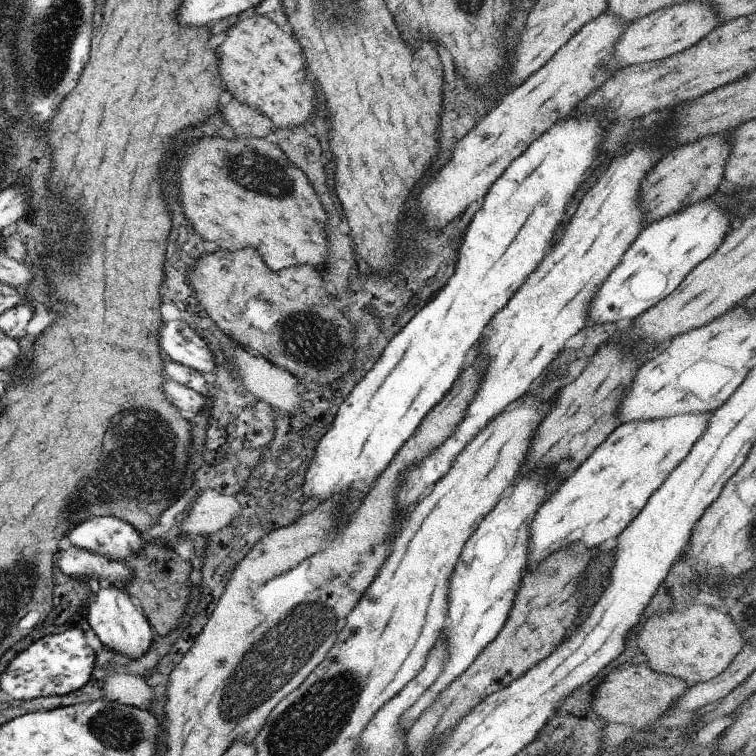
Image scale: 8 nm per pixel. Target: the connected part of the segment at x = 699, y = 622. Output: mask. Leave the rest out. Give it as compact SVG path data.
M684 598L678 601L678 606L673 612L654 615L644 624L642 630L638 631L637 645L647 656L649 667L656 672L672 675L685 680L690 686L696 683L705 683L722 674L730 663L742 650L744 640L739 626L729 613L722 613L700 602L686 602Z

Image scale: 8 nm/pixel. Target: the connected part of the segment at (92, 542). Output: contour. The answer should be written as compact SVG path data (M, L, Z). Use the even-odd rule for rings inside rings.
M115 516L94 517L77 524L68 534L66 544L92 553L116 556L120 562L132 559L145 547L141 534L129 522Z

